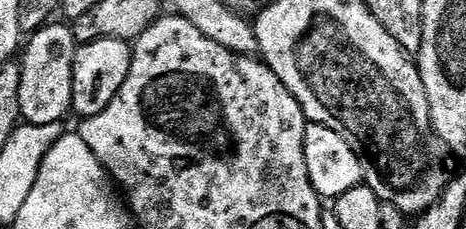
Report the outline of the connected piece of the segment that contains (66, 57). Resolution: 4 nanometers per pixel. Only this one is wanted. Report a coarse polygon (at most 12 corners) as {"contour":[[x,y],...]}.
{"contour":[[70,29],[26,39],[20,86],[24,123],[72,113],[77,49]]}

